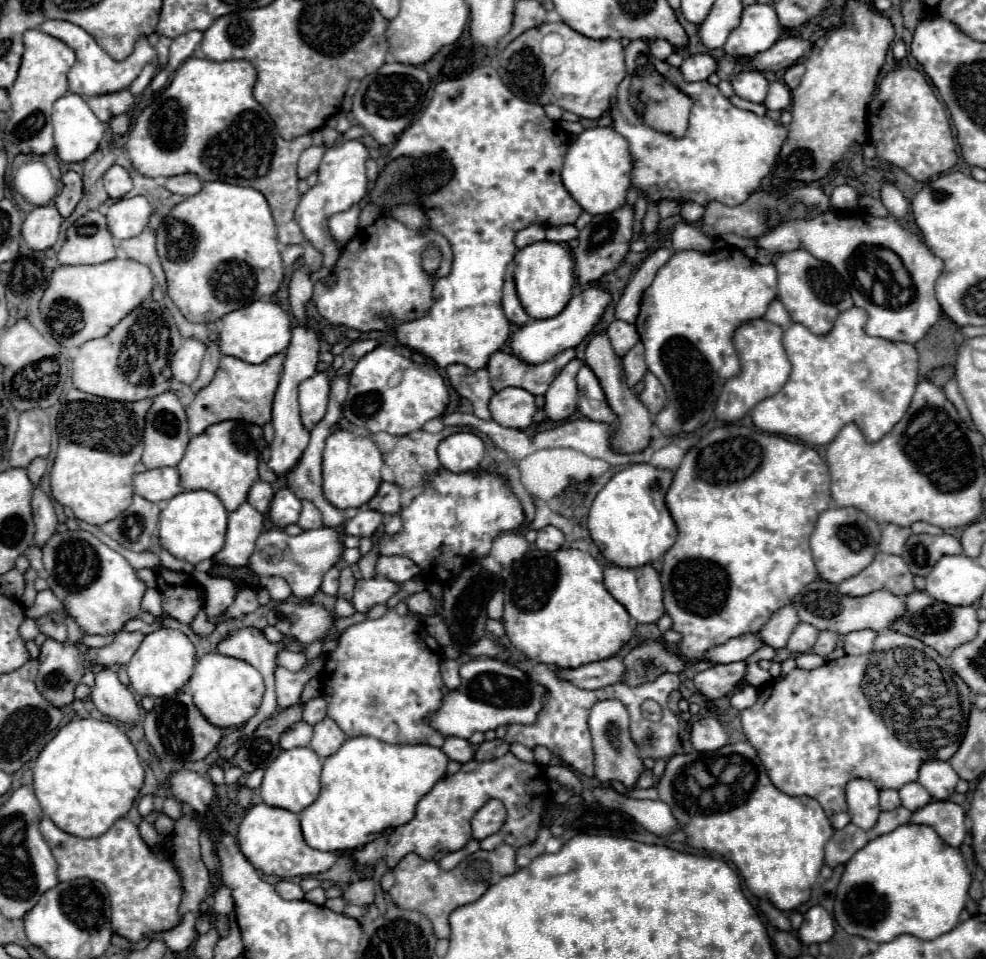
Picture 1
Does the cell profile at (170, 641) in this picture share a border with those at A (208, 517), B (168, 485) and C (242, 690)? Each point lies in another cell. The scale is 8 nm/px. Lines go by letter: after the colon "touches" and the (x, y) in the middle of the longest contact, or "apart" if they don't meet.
A: apart
B: apart
C: touches (192, 673)

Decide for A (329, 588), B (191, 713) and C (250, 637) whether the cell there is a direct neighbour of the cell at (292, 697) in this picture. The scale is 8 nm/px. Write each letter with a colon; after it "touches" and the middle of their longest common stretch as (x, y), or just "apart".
A: apart
B: apart
C: touches (275, 688)

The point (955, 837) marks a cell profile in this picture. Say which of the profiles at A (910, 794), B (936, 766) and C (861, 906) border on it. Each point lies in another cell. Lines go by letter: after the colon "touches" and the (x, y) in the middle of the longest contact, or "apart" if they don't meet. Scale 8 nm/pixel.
A: touches (922, 807)
B: touches (942, 800)
C: touches (936, 833)

